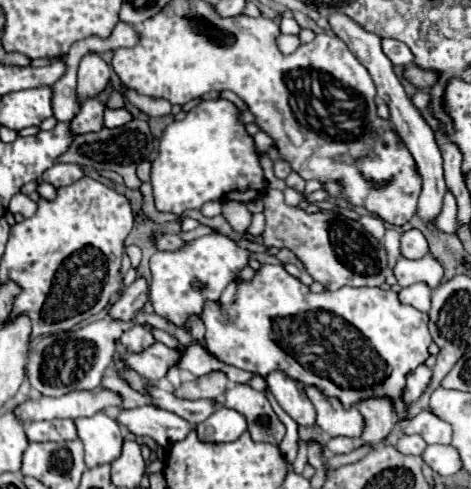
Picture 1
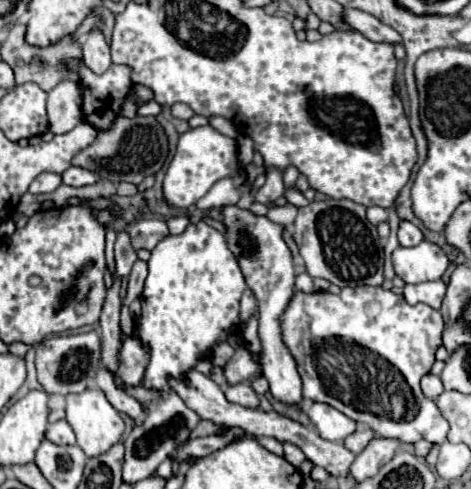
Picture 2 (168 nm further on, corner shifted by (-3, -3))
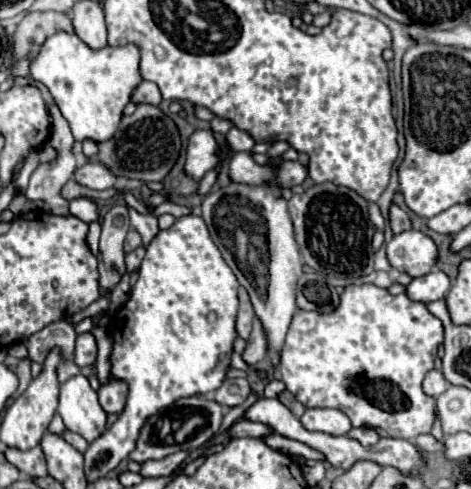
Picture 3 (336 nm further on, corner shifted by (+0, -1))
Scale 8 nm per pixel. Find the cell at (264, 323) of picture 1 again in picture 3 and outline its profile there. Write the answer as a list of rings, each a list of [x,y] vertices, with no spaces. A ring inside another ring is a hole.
[[[348,285],[340,297],[340,305],[332,313],[316,313],[316,311],[302,311],[298,309],[294,313],[294,319],[290,323],[290,331],[286,335],[282,353],[280,353],[280,381],[284,381],[286,389],[304,405],[304,407],[332,407],[340,409],[348,415],[354,427],[372,427],[378,431],[380,437],[396,437],[396,439],[416,439],[422,433],[430,433],[430,427],[434,423],[434,405],[436,401],[422,391],[422,379],[428,371],[434,369],[434,359],[438,355],[438,347],[444,341],[444,327],[438,317],[434,317],[424,303],[412,301],[406,293],[402,295],[390,295],[388,289],[376,287],[376,285]]]

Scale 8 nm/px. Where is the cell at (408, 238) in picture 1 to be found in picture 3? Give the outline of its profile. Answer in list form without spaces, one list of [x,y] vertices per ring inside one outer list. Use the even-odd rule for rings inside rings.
[[[396,203],[390,205],[390,227],[394,233],[402,233],[402,231],[408,231],[412,227],[406,211],[402,211]]]

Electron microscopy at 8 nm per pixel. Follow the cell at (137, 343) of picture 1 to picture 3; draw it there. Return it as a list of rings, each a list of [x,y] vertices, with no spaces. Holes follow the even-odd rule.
[[[110,379],[108,385],[102,385],[98,391],[100,405],[106,413],[120,415],[126,403],[126,383],[120,379]]]

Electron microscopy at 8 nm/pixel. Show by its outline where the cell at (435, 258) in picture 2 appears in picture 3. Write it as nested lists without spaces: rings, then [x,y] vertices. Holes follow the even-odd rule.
[[[414,229],[394,235],[392,241],[386,245],[386,251],[390,265],[412,277],[422,277],[430,273],[438,259],[434,241]]]

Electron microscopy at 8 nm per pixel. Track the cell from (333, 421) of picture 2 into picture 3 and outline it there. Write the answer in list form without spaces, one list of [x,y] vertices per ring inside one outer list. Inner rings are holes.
[[[306,409],[300,423],[308,431],[322,431],[328,435],[346,435],[352,429],[350,419],[338,409]]]

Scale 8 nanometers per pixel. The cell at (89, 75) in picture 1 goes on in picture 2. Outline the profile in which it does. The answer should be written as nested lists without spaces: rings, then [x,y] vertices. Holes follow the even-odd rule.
[[[91,31],[87,37],[87,43],[83,45],[83,63],[91,67],[97,75],[107,71],[111,67],[111,55],[109,55],[109,45],[105,43],[101,31]]]

